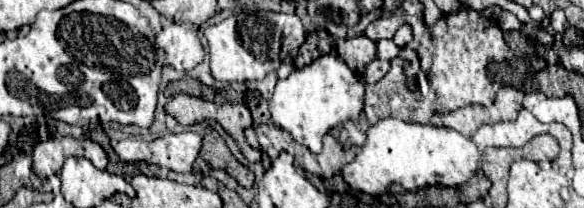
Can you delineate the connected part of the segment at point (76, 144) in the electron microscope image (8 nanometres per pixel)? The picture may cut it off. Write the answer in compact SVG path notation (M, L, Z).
M55 137L45 143L37 143L33 149L33 171L47 179L51 175L57 175L63 167L63 161L67 157L85 157L89 159L97 169L107 167L107 155L91 139L73 139L73 137Z

